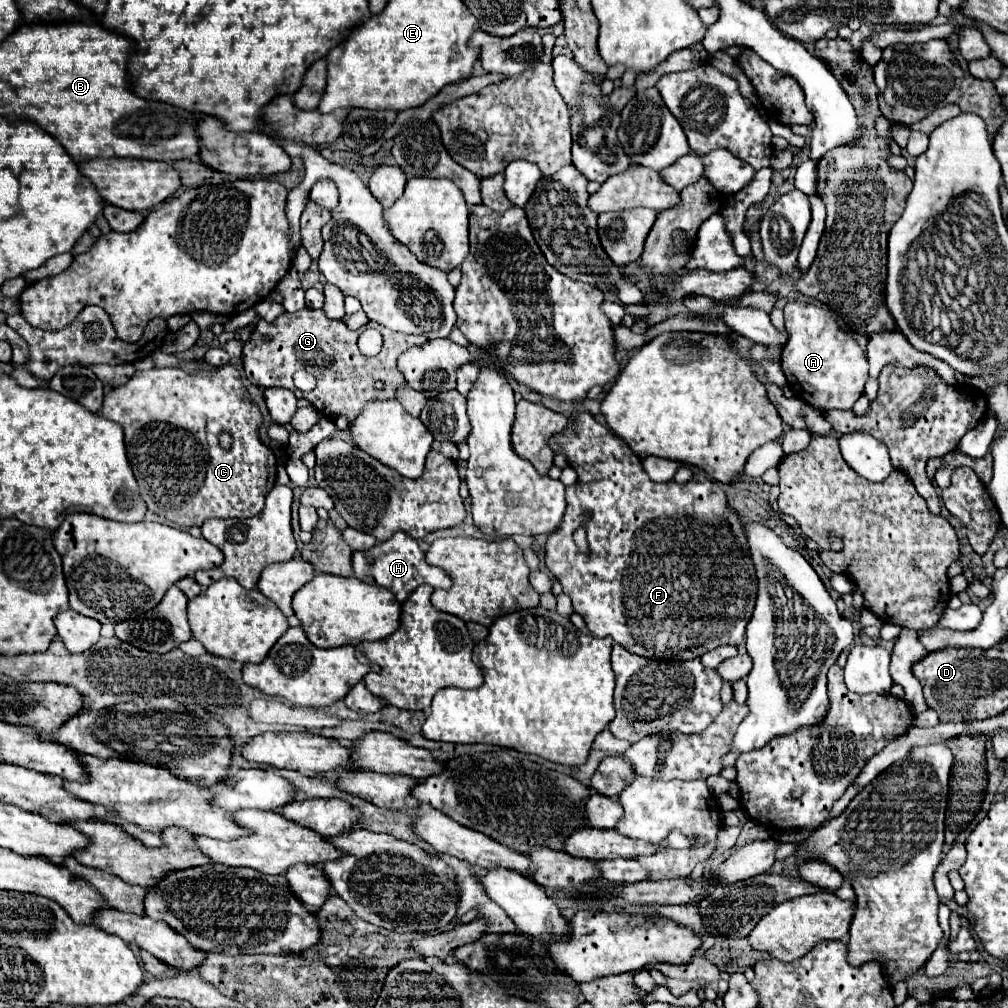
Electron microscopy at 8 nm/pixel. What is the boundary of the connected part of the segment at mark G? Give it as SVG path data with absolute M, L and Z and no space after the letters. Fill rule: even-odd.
M303 308L295 314L283 312L275 322L259 320L251 338L243 346L243 366L245 374L255 386L271 388L281 386L291 390L297 398L305 398L329 420L345 416L351 424L359 412L365 408L365 404L373 400L391 400L395 398L395 390L405 384L403 374L397 368L397 358L401 352L405 352L411 346L425 344L425 336L415 334L401 334L391 332L389 328L367 322L359 330L351 330L343 320L331 320L325 316L323 310ZM365 328L375 328L383 334L383 352L379 352L373 358L367 358L357 348L357 338ZM297 370L307 370L317 378L315 390L303 394L293 384L293 374ZM383 380L387 382L385 390L375 390L375 382Z

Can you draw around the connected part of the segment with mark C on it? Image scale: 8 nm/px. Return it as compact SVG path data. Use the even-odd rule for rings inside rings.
M225 364L225 366L219 366L215 368L213 372L205 370L205 368L199 368L197 372L189 374L185 372L183 368L175 366L175 368L151 368L151 370L143 370L143 372L135 372L127 384L123 386L117 386L113 388L105 400L103 400L103 408L101 408L101 414L109 420L115 420L123 426L125 430L125 446L129 448L127 456L129 456L129 462L131 462L131 468L133 468L133 474L137 478L137 484L141 488L141 496L147 504L147 508L179 526L201 526L207 518L251 518L251 516L257 516L261 510L263 510L263 502L265 502L265 496L267 492L275 486L275 454L269 446L265 446L259 438L259 428L263 426L263 416L257 408L257 404L251 400L251 396L247 394L247 388L243 386L243 380L237 372L237 368L233 364ZM223 432L229 432L233 442L231 442L231 448L225 450L221 448L219 444L219 436Z

